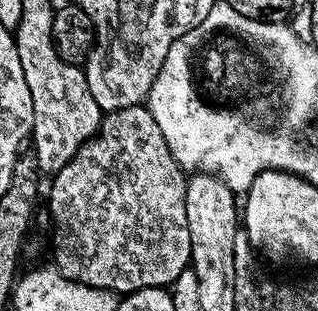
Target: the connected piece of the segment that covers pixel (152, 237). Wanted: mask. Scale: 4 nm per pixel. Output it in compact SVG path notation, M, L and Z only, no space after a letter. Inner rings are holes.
M134 105L128 109L122 109L116 113L108 113L100 120L99 131L94 137L90 137L84 145L77 151L77 155L73 155L73 159L69 163L65 163L65 167L61 167L61 171L54 174L50 178L51 181L51 249L55 252L55 261L53 261L54 268L59 270L59 274L65 279L76 281L82 285L88 285L91 289L107 289L110 293L116 295L126 295L135 293L139 289L162 289L164 287L171 287L177 277L183 271L189 268L191 264L191 240L189 239L189 219L185 215L185 195L187 194L188 178L185 176L185 171L173 159L173 155L169 151L169 143L165 143L165 135L161 135L161 127L157 127L157 119L153 119L153 115L143 105Z

